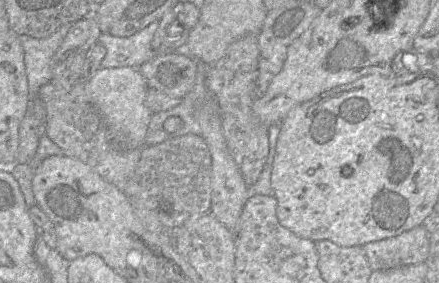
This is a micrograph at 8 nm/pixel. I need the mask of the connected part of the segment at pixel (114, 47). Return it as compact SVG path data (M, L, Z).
M154 21L129 37L116 37L100 33L97 42L106 49L100 68L140 68L158 54L152 48L152 39L159 26Z

